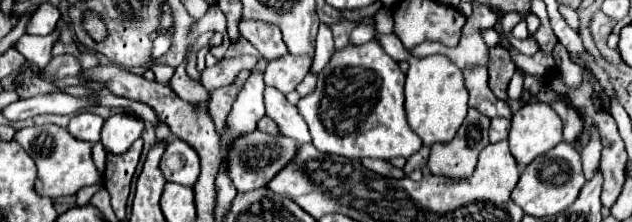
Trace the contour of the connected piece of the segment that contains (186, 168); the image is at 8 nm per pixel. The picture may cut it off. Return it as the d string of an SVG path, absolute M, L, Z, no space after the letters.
M171 139L161 157L161 171L167 181L193 187L199 177L199 157L181 139Z

